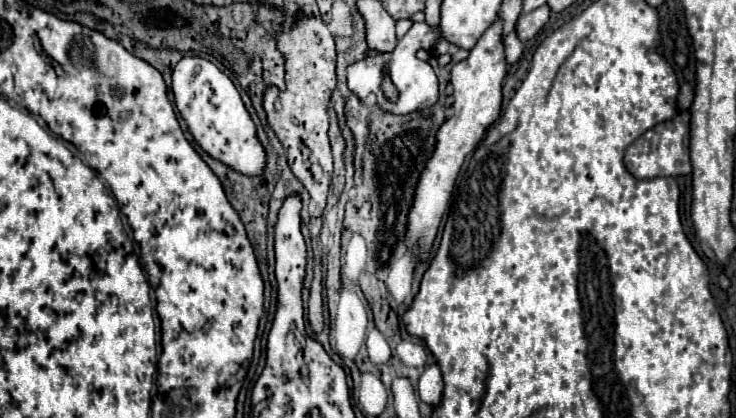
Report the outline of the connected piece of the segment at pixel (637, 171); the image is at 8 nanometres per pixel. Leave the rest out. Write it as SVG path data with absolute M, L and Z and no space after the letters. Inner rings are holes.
M679 111L669 121L663 121L643 133L625 153L625 165L631 175L637 179L653 179L653 177L673 177L673 175L689 175L689 113Z

